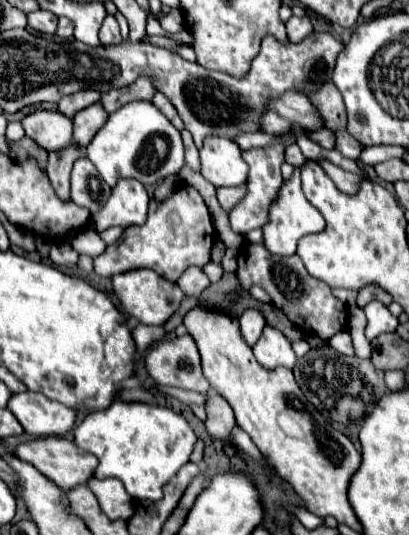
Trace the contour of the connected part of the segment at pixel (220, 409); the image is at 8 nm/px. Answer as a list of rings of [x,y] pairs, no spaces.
[[[211,396],[205,408],[207,408],[207,422],[205,422],[207,432],[213,438],[227,440],[231,436],[231,430],[235,428],[235,416],[227,400],[221,396]]]

